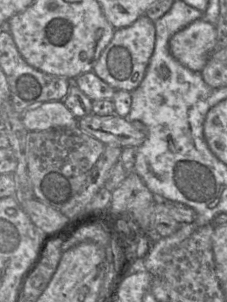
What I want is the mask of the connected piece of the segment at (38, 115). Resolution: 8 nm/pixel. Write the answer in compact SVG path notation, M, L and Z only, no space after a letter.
M63 100L48 101L26 109L21 115L21 121L28 131L78 127L78 119Z

